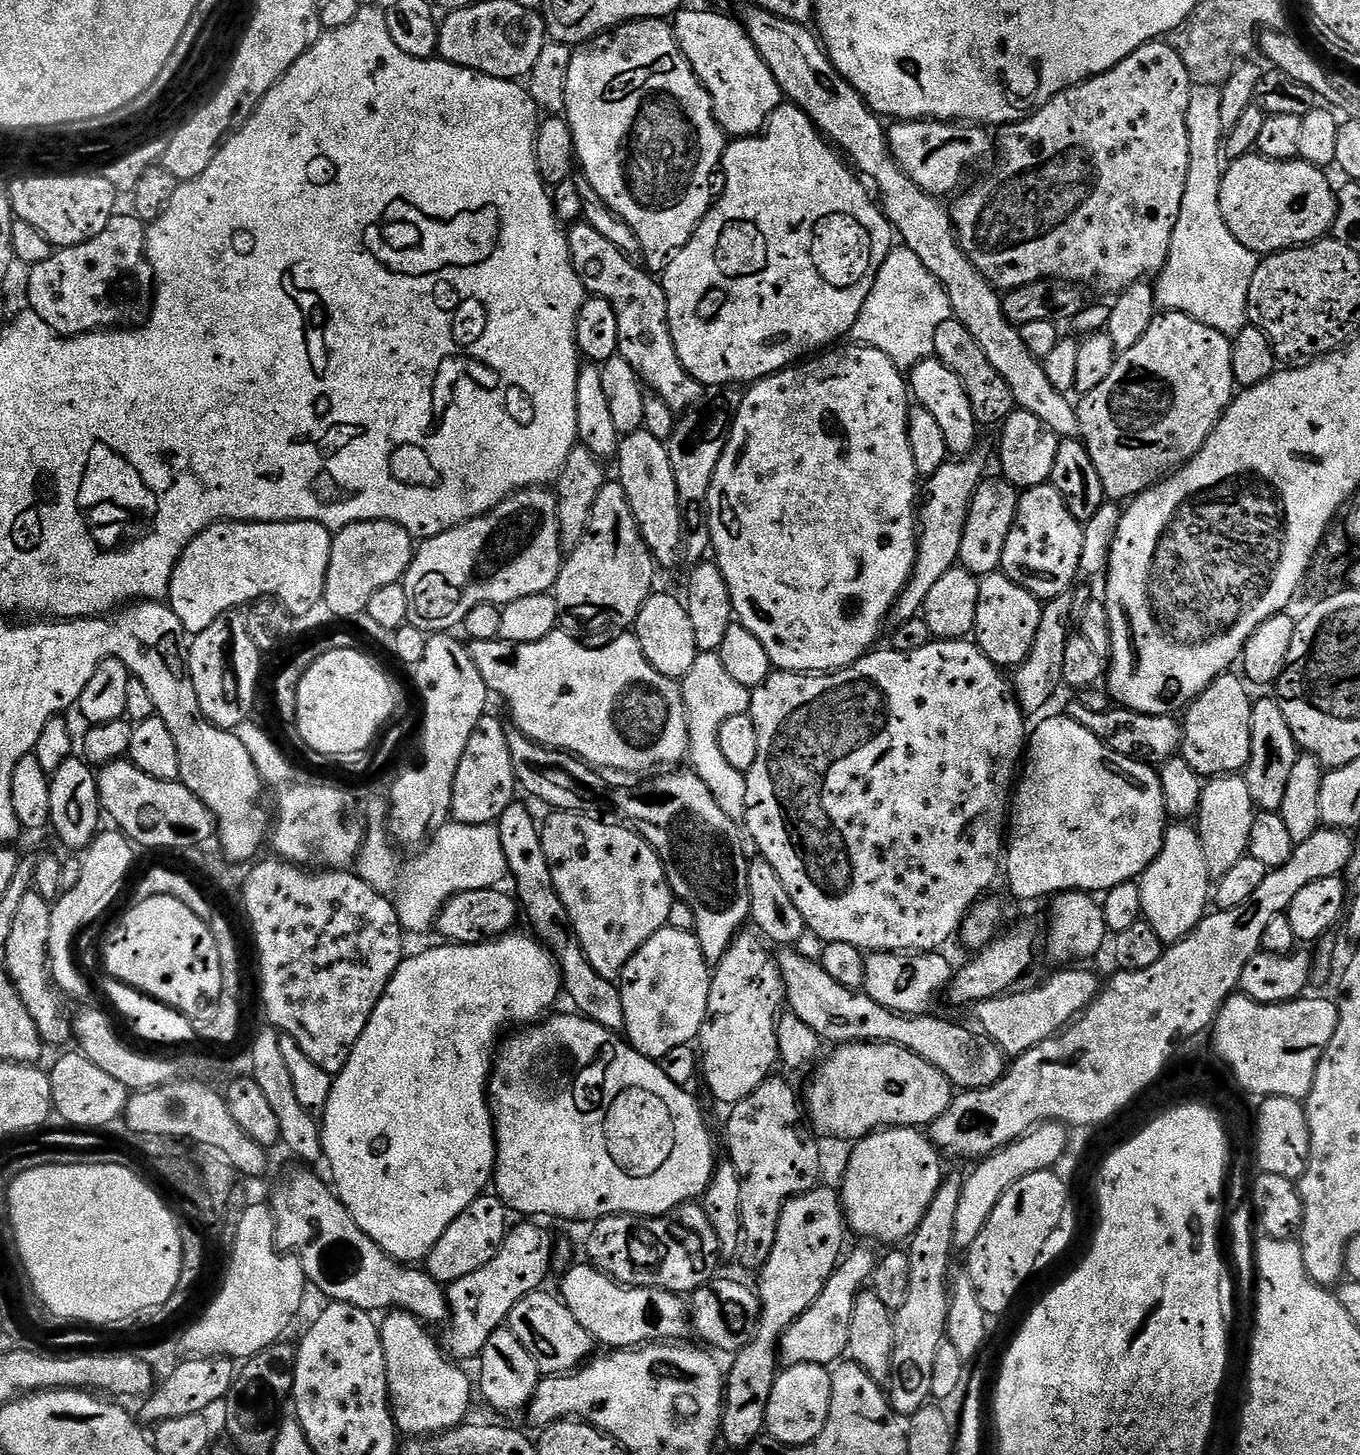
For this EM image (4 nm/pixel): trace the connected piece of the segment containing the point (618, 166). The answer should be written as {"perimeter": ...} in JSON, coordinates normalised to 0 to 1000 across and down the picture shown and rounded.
{"perimeter":[[[464,14],[426,31],[419,40],[414,79],[421,90],[426,118],[437,128],[437,133],[466,158],[476,186],[488,188],[524,141],[524,120],[527,120],[534,101],[522,65],[504,43],[495,17],[491,14]]]}

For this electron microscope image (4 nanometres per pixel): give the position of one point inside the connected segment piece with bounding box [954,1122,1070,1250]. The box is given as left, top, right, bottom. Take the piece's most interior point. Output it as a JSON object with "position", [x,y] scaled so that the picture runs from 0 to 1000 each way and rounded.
{"position":[763,791]}

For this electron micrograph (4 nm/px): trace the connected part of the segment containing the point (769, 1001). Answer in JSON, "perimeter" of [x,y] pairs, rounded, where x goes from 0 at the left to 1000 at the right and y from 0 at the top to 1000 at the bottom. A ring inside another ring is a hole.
{"perimeter":[[[546,639],[538,645],[534,656],[525,663],[524,668],[519,700],[513,713],[513,734],[524,755],[530,756],[533,760],[546,757],[546,755],[554,752],[554,749],[557,749],[557,746],[568,739],[570,734],[568,733],[572,731],[571,702],[577,692],[578,685],[571,657],[565,655],[564,651],[565,649],[555,640]]]}

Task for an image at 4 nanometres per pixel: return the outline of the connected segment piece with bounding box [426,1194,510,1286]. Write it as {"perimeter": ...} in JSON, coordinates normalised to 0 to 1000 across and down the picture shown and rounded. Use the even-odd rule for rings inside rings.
{"perimeter":[[[357,821],[346,826],[346,829],[343,829],[343,832],[340,832],[340,834],[337,834],[337,837],[331,840],[331,843],[328,843],[328,848],[325,848],[322,854],[319,854],[316,862],[313,864],[313,873],[316,878],[329,884],[337,881],[337,878],[343,878],[343,876],[349,876],[349,873],[354,873],[354,870],[357,870],[357,867],[363,866],[371,855],[371,850],[375,846],[374,836],[375,836],[374,831],[371,830],[370,825],[364,821]]]}

